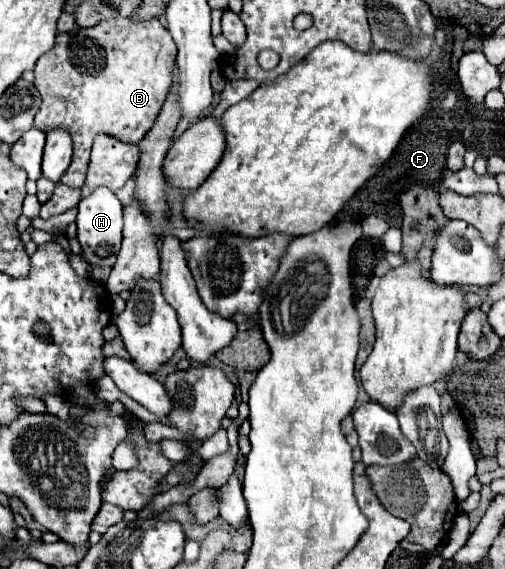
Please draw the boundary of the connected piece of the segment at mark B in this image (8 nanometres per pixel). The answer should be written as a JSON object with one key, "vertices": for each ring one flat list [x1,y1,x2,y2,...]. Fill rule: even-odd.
{"vertices":[[134,16,114,18,92,28,74,28,70,34,56,36,54,48,40,56,34,68,34,86,42,96,42,106,34,118,34,126,44,132,52,128,64,128,74,140,74,156,70,168,60,178,62,184,70,188,84,186,94,136,108,134,120,142,130,144,138,144,146,136,170,90,176,52,178,50,174,50,174,40,170,38,170,32,156,18,152,18,150,22,138,22,138,18]]}

